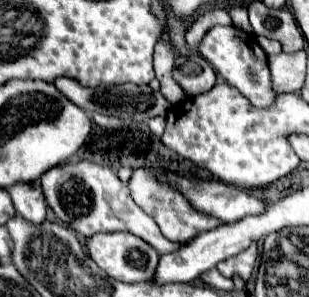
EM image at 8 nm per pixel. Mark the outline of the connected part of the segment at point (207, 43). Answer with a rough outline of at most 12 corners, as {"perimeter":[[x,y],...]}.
{"perimeter":[[234,25],[208,29],[198,51],[250,103],[266,107],[266,54]]}

